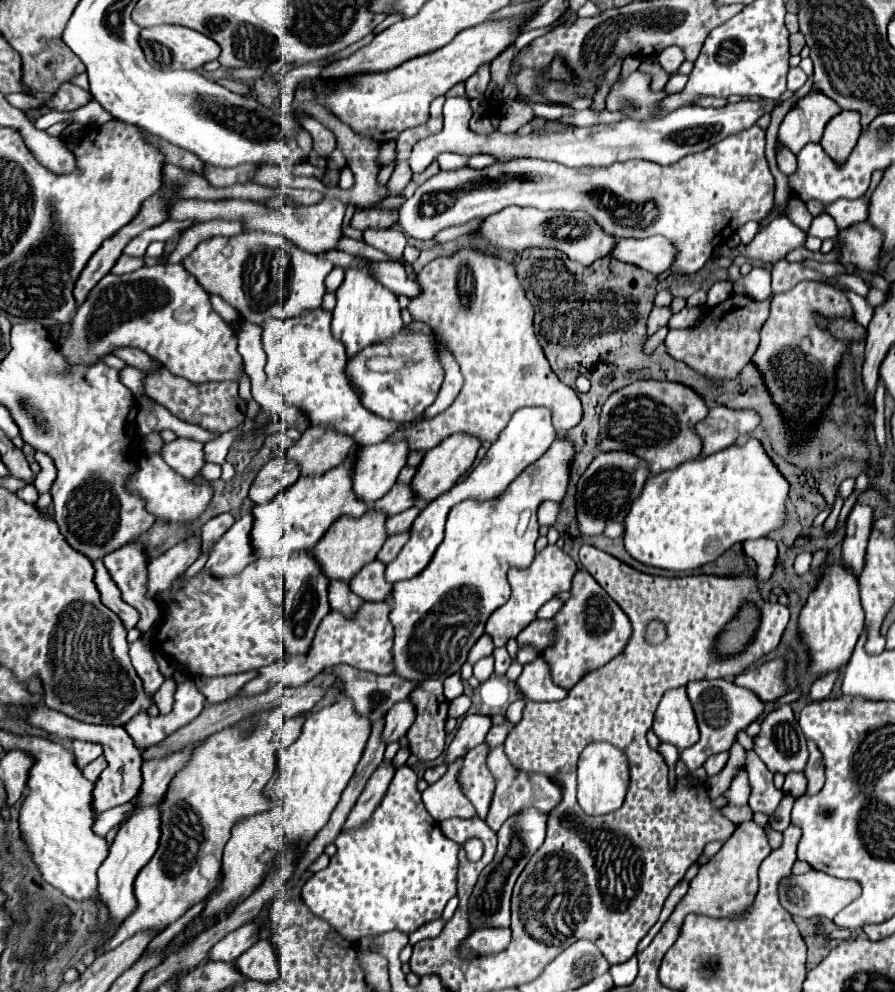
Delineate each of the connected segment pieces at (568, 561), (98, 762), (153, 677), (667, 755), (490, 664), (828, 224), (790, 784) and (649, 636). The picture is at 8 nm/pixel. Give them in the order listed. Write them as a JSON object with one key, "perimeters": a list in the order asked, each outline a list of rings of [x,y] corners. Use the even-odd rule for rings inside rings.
{"perimeters":[[[[550,544],[542,552],[536,552],[536,558],[528,568],[512,568],[508,572],[512,596],[504,606],[494,610],[486,622],[486,634],[494,640],[494,646],[496,648],[506,646],[510,638],[516,638],[520,634],[520,630],[524,630],[524,626],[528,626],[528,622],[532,622],[536,618],[538,610],[548,600],[552,600],[560,592],[570,590],[576,570],[578,568],[576,568],[576,562],[572,560],[572,556],[566,554],[564,550],[560,550],[558,546],[550,546]]],[[[100,756],[100,758],[92,760],[82,772],[84,772],[84,776],[86,776],[90,782],[96,782],[98,776],[100,776],[100,772],[102,772],[104,768],[106,768],[106,760],[104,760],[104,756]]],[[[138,638],[136,642],[130,644],[130,658],[132,658],[132,666],[136,668],[138,676],[144,682],[144,688],[154,694],[162,686],[164,676],[162,676],[162,672],[158,668],[152,646],[148,646],[142,638]]],[[[662,743],[659,746],[658,751],[662,754],[666,764],[668,765],[670,782],[672,782],[672,786],[675,786],[676,784],[675,765],[679,760],[680,753],[675,746],[668,743]]],[[[486,656],[474,664],[474,676],[480,680],[480,684],[486,682],[492,674],[494,674],[494,656]]],[[[822,214],[814,217],[810,230],[808,233],[810,236],[820,238],[820,240],[828,240],[828,238],[835,238],[838,234],[838,228],[834,224],[834,219],[830,216],[822,216]]],[[[798,772],[788,774],[782,792],[784,792],[784,794],[790,794],[790,796],[794,796],[794,798],[800,798],[800,796],[806,792],[806,778],[804,778],[804,774],[798,774]]],[[[654,620],[654,622],[650,622],[646,628],[646,641],[649,644],[659,644],[664,641],[666,638],[666,632],[664,632],[664,626],[658,622],[658,620]]]]}

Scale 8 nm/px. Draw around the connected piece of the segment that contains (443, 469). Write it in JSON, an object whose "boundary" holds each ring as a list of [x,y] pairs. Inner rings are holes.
{"boundary":[[[452,434],[452,438],[440,442],[440,446],[428,450],[428,454],[424,456],[424,460],[418,466],[418,472],[416,472],[414,480],[412,480],[412,488],[414,488],[416,496],[424,498],[426,502],[432,502],[440,494],[448,492],[456,484],[456,480],[474,464],[480,446],[482,446],[482,440],[478,440],[474,436],[468,436],[468,434]]]}

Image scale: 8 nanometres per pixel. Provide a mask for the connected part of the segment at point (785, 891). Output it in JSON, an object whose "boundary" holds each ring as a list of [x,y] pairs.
{"boundary":[[[811,869],[802,876],[788,876],[780,882],[780,902],[792,916],[832,920],[843,908],[858,898],[862,892],[856,880],[834,878],[824,872]]]}

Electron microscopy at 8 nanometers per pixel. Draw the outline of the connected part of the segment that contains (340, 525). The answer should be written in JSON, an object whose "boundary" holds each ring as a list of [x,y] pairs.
{"boundary":[[[368,510],[360,518],[338,518],[332,524],[332,530],[314,548],[314,558],[320,562],[324,574],[330,580],[350,580],[362,566],[372,562],[380,552],[382,542],[388,538],[386,532],[386,514]]]}

